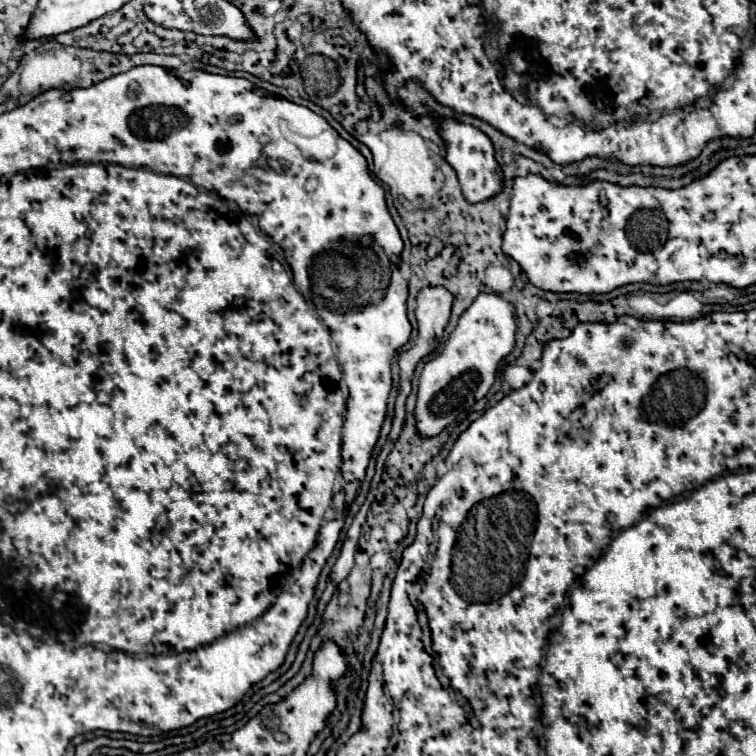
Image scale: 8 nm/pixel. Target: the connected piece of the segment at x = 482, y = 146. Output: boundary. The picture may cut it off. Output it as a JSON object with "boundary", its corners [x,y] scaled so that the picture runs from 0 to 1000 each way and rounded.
{"boundary":[[[581,156],[578,159],[578,172],[581,180],[586,180],[586,188],[591,190],[591,214],[602,222],[610,251],[618,262],[618,267],[636,267],[649,262],[652,257],[657,257],[663,251],[663,238],[665,238],[665,228],[655,212],[655,201],[652,201],[652,190],[649,185],[634,175],[631,169],[604,161],[599,156]]]}

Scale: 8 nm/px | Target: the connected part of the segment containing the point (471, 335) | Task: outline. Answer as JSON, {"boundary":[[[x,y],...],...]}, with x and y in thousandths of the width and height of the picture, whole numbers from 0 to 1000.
{"boundary":[[[636,386],[610,415],[586,466],[560,484],[549,537],[552,569],[557,577],[567,579],[581,574],[607,545],[623,542],[628,529],[636,529],[649,516],[660,479],[681,458],[681,439],[684,423],[679,402],[655,386]]]}

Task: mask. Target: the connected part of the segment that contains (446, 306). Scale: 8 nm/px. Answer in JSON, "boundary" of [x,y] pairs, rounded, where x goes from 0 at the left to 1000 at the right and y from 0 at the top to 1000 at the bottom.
{"boundary":[[[565,378],[560,381],[554,389],[552,389],[552,407],[549,407],[549,418],[552,418],[552,429],[554,429],[554,444],[552,444],[552,452],[544,458],[544,463],[536,463],[530,466],[530,474],[528,474],[528,487],[530,487],[530,516],[528,516],[528,524],[525,524],[525,534],[522,534],[522,553],[520,553],[520,569],[517,569],[517,582],[522,585],[530,563],[533,563],[533,556],[536,556],[536,526],[541,524],[544,519],[544,500],[546,500],[546,492],[549,492],[549,484],[552,479],[570,468],[583,447],[586,447],[586,437],[594,426],[594,415],[597,415],[597,402],[599,402],[599,392],[591,381],[586,378]]]}

